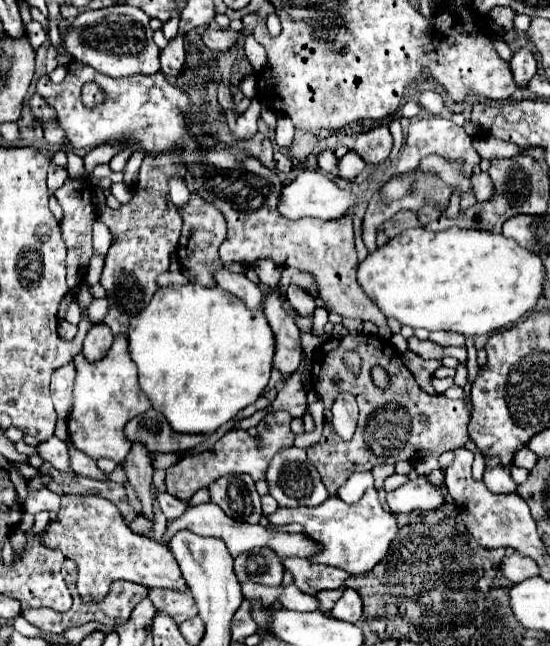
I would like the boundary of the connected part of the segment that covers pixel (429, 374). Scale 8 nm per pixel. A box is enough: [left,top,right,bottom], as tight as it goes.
[403,350,441,394]

